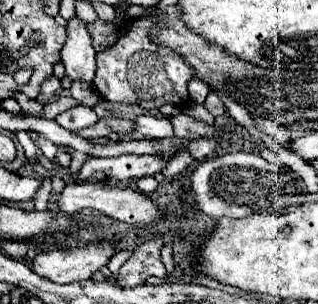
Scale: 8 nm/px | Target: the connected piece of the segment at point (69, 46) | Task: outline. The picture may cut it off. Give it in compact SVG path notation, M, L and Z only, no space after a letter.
M74 16L68 20L66 32L68 38L62 46L62 62L66 66L66 76L72 80L92 82L96 74L96 52L88 26L78 16Z

